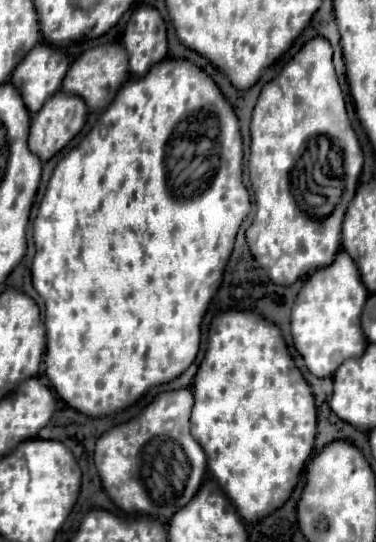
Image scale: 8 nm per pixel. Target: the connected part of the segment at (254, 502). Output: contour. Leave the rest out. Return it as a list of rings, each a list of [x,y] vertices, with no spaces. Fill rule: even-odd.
[[[228,310],[212,320],[208,348],[194,378],[192,436],[206,452],[208,470],[246,522],[264,518],[288,500],[314,448],[316,404],[308,382],[288,352],[280,328],[262,314]]]

